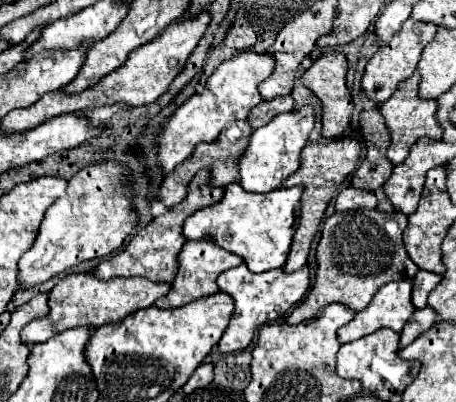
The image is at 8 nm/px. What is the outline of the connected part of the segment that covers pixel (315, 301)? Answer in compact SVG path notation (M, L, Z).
M352 210L332 214L324 222L322 238L316 248L316 282L304 302L294 308L286 322L300 324L304 320L310 320L332 302L342 302L348 308L360 312L370 304L372 296L382 284L412 280L420 268L410 260L402 242L406 222L406 214L394 210Z

